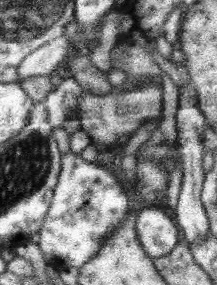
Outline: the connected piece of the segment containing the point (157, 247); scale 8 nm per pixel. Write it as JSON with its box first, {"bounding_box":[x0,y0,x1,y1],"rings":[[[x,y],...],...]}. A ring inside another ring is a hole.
{"bounding_box":[136,207,179,259],"rings":[[[160,207],[143,209],[138,215],[136,229],[140,243],[152,259],[169,254],[179,240],[177,226]]]}

